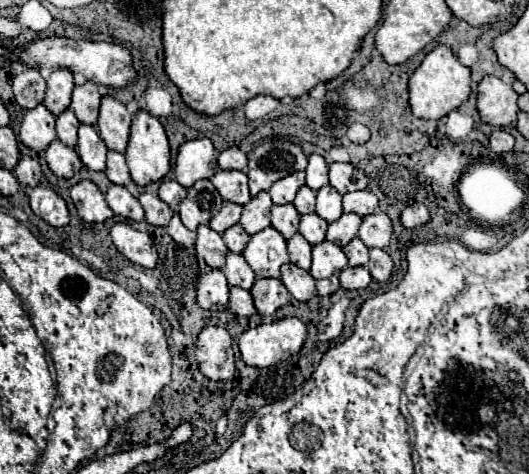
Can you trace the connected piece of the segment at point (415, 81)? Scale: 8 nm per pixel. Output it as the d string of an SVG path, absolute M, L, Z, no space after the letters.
M436 46L430 54L426 54L424 62L416 68L416 72L410 76L410 106L412 114L416 118L426 120L440 120L448 112L456 110L462 102L468 100L472 92L472 76L470 68L464 66L458 56L452 52L450 46Z

